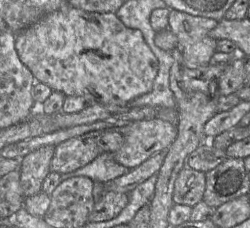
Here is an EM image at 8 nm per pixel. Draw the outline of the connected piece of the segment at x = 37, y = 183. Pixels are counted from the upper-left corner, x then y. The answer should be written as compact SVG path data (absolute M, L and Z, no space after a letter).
M47 145L27 154L20 167L24 199L42 191L45 178L51 171L55 146Z

